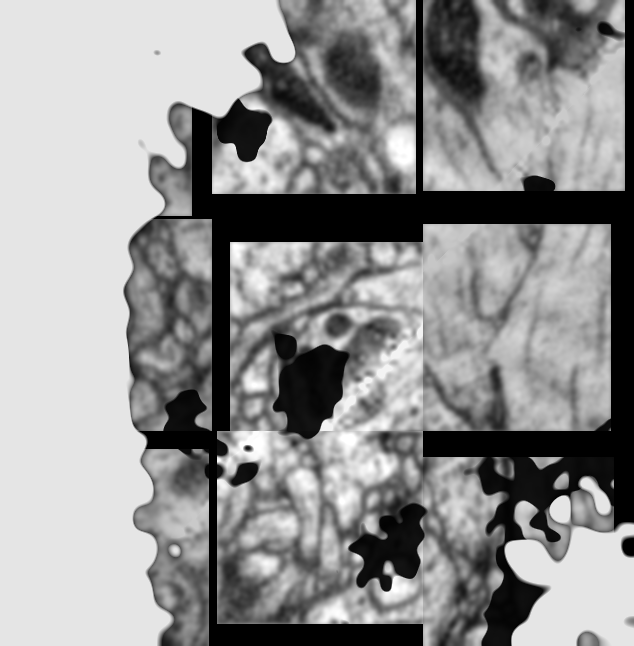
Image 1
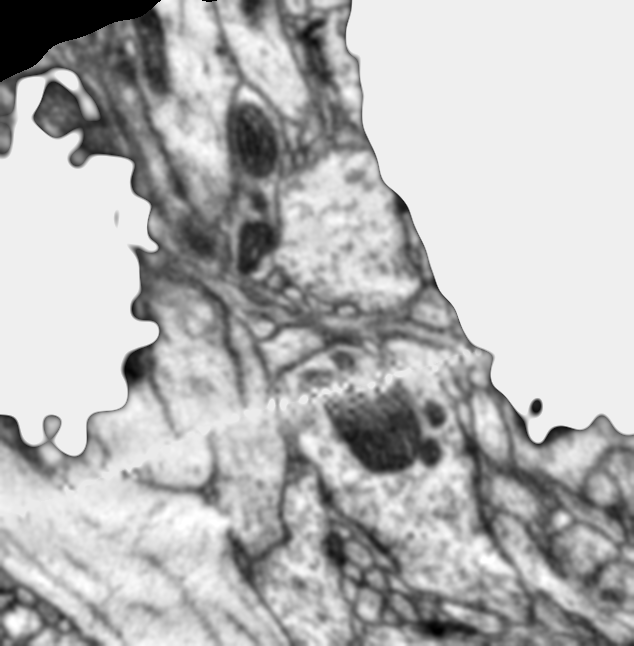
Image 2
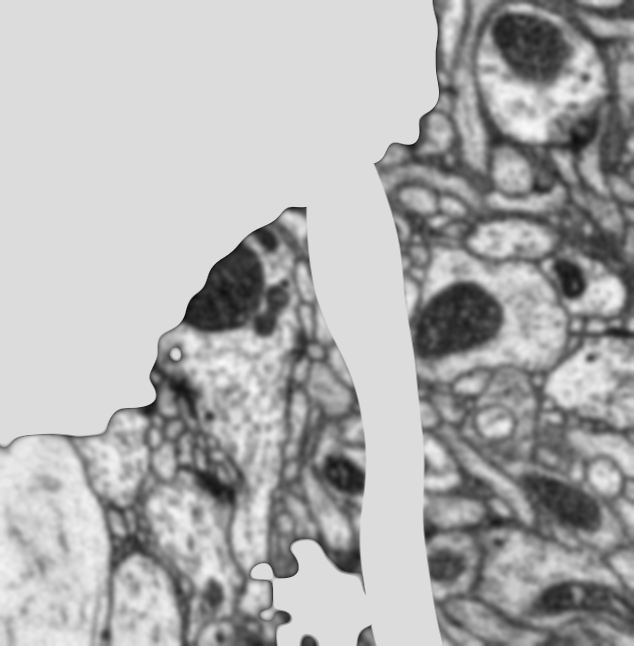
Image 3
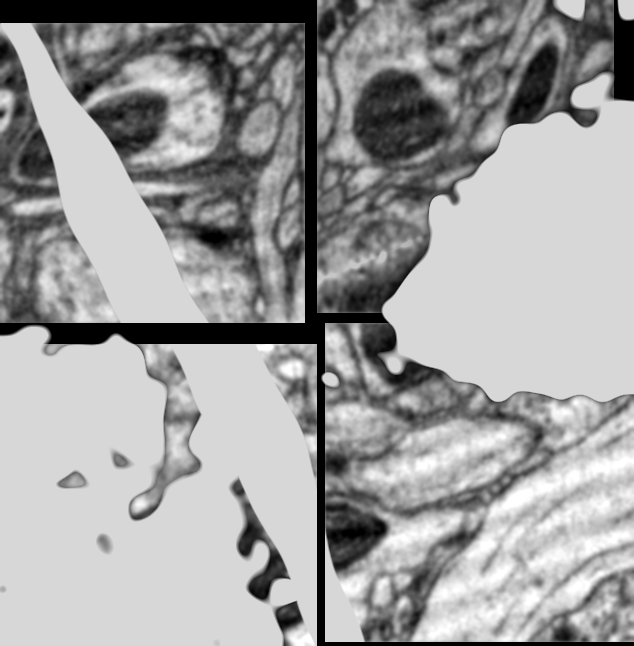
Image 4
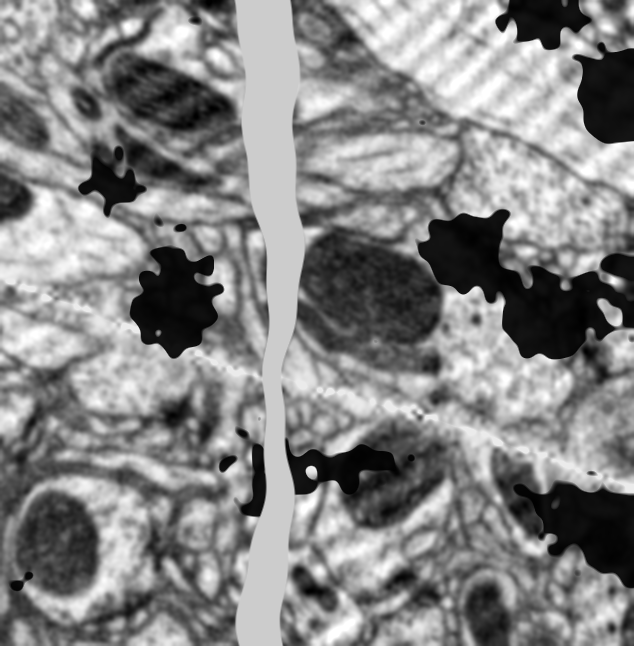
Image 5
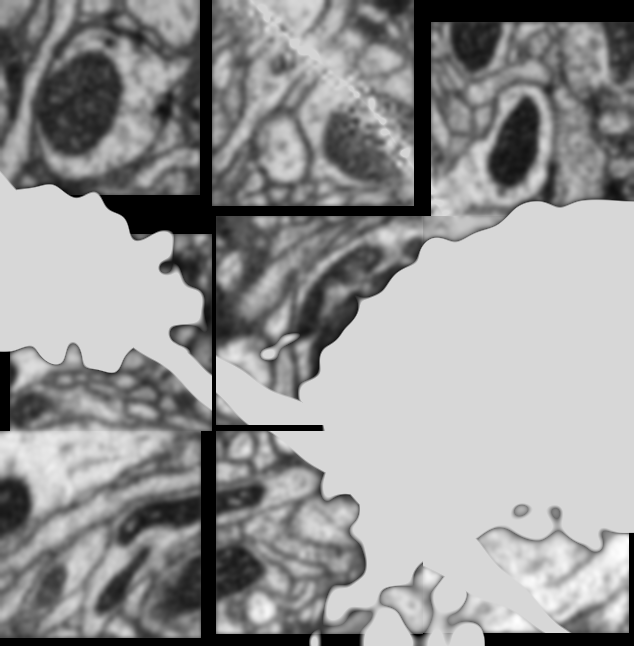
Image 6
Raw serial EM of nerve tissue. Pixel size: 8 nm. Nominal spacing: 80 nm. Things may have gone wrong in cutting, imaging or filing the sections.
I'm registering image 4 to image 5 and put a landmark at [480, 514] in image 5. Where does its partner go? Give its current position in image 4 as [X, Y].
[495, 64]

